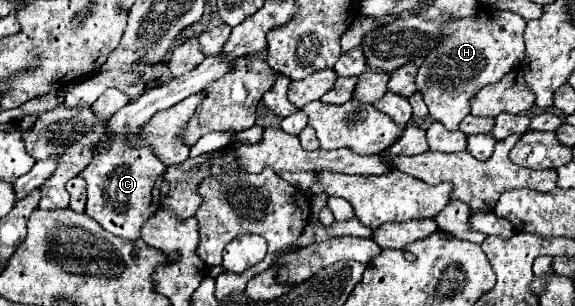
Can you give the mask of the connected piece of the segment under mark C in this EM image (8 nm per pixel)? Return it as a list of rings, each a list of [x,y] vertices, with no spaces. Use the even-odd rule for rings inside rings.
[[[210,56],[198,68],[188,72],[188,76],[180,76],[164,82],[162,86],[150,88],[140,98],[130,100],[124,108],[112,114],[112,118],[104,126],[106,142],[100,142],[96,148],[92,148],[92,162],[78,174],[88,184],[86,214],[90,218],[94,218],[98,224],[102,224],[102,228],[112,232],[114,236],[128,240],[140,238],[144,222],[160,208],[160,184],[164,180],[166,164],[156,158],[152,148],[134,148],[130,146],[130,140],[140,136],[142,126],[150,122],[156,112],[182,102],[190,94],[196,94],[204,90],[204,86],[230,74],[234,68],[234,60],[236,58],[228,56]]]

